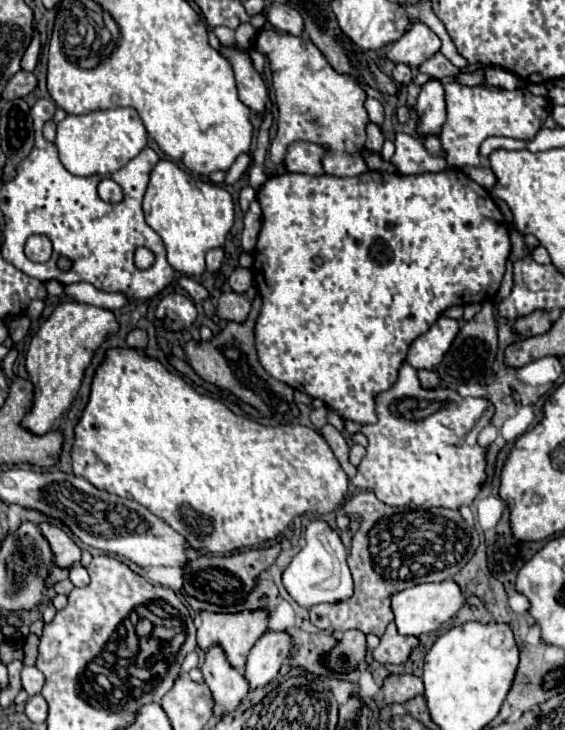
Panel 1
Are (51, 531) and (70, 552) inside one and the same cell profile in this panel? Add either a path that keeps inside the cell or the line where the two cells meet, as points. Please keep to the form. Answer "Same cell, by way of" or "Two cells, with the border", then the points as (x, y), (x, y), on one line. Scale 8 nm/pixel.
Same cell, by way of (64, 540)

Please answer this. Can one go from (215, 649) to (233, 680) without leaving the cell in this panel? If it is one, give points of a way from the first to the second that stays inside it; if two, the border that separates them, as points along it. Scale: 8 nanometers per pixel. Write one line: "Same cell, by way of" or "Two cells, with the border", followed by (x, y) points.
Same cell, by way of (218, 668)

